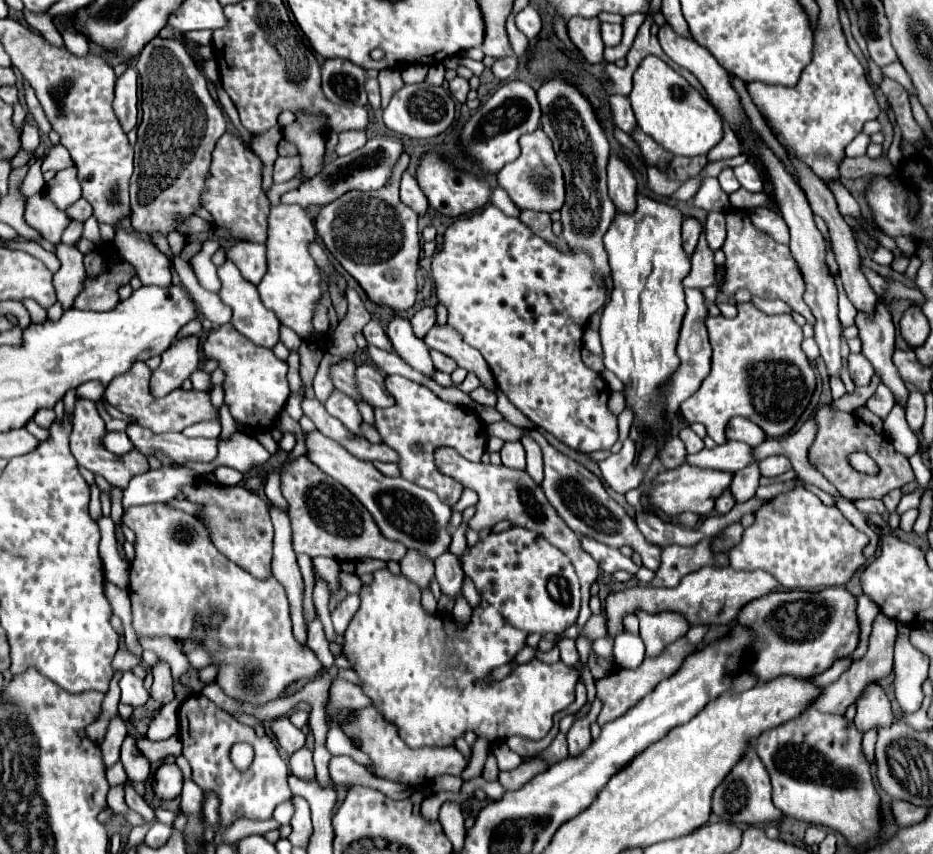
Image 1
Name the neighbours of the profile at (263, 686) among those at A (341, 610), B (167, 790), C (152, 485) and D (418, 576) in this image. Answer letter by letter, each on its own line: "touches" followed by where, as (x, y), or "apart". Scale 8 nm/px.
A: apart
B: apart
C: touches (145, 504)
D: apart

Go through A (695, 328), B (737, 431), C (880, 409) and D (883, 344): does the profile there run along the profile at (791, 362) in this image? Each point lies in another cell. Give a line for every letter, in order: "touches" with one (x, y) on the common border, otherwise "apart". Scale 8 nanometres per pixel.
A: touches (710, 362)
B: touches (747, 419)
C: apart
D: apart

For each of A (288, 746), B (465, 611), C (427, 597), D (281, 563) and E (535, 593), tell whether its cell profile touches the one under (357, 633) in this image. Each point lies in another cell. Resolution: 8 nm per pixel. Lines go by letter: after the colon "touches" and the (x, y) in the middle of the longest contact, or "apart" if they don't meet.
A: apart
B: touches (460, 625)
C: touches (423, 607)
D: apart
E: touches (502, 616)

